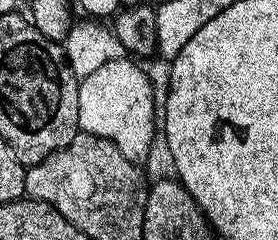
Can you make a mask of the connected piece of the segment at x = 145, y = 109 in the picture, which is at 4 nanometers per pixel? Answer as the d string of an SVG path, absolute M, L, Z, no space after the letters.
M121 57L108 59L94 73L83 76L79 80L80 92L78 93L78 121L80 131L85 135L102 137L118 149L122 149L122 157L132 163L143 164L143 159L152 151L152 138L158 135L158 99L152 96L152 83L148 75L139 67L135 58Z

